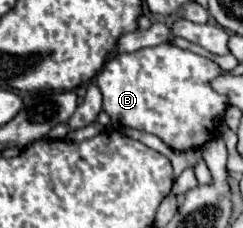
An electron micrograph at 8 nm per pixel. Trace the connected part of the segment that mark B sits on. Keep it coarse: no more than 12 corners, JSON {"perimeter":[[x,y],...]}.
{"perimeter":[[174,44],[96,76],[114,122],[174,150],[212,140],[222,70]]}

